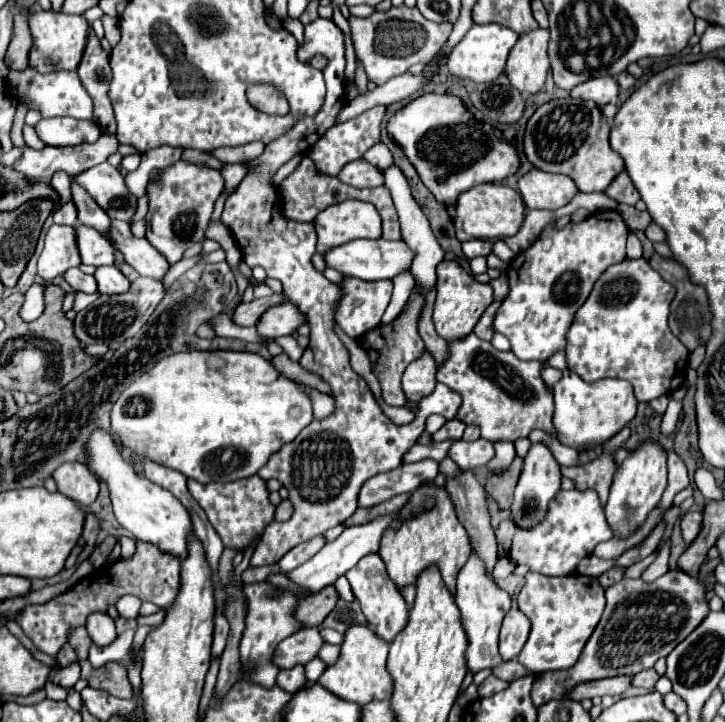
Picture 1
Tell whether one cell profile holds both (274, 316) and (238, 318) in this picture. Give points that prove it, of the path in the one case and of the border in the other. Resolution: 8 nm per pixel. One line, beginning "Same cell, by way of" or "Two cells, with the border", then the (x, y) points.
Two cells, with the border (255, 326), (257, 324), (257, 321), (261, 318), (261, 315), (269, 307), (272, 307), (273, 305), (278, 305), (279, 303), (286, 302)

